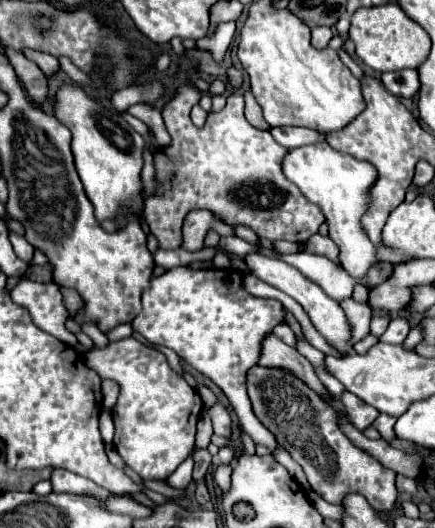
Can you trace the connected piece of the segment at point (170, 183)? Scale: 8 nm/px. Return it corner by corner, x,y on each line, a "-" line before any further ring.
190,82
176,88
174,98
162,108
162,118
166,124
166,130
172,136
172,142
158,150
154,156
156,166
156,180
158,190
152,198
144,202
144,214
146,222
150,226
150,232
158,238
162,248
180,248
182,242
182,220
192,208
206,208
212,214
220,216
226,224
246,224
250,226
258,236
266,240
288,240
296,244
304,244
312,234
318,232
320,224
326,220
322,216
322,210
316,208
316,204
310,204
306,196
290,182
286,180
282,172
282,160
286,156
286,148
282,148
266,130
254,128
244,118
244,96
242,94
230,94
226,106
222,112
210,112
204,128
196,128
190,120
190,110
194,104
198,104
200,92

